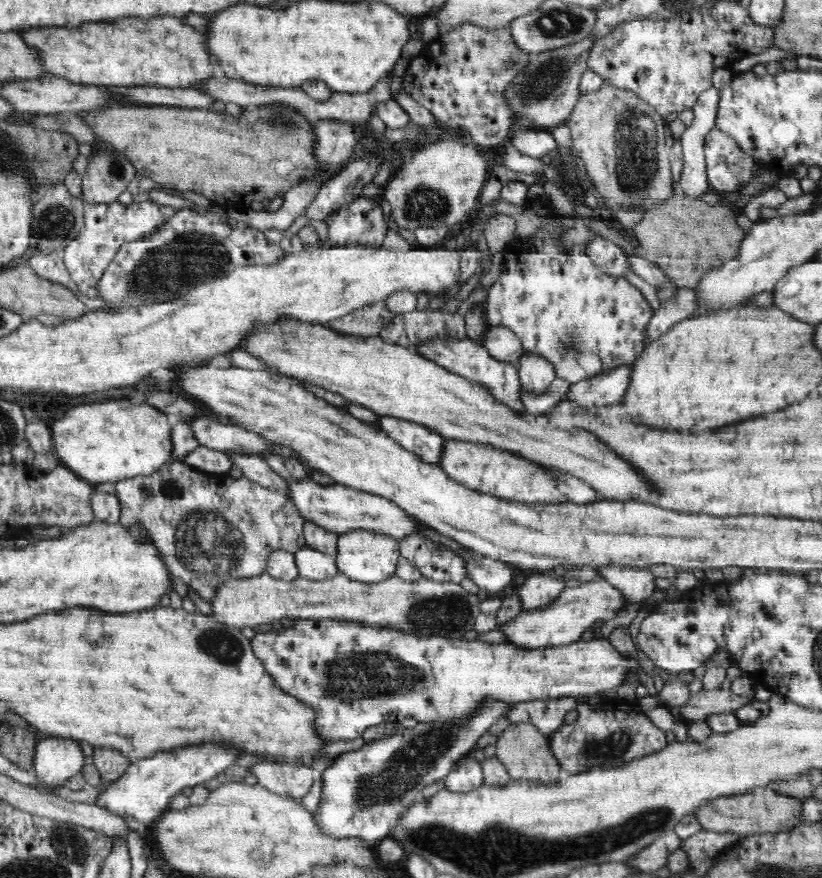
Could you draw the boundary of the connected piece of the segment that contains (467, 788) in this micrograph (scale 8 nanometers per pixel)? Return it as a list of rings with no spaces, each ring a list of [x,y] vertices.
[[[473,756],[458,761],[445,777],[445,788],[456,793],[467,793],[484,784],[482,765]]]

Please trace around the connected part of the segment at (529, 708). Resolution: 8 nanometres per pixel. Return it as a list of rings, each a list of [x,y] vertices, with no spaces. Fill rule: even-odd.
[[[562,697],[526,701],[506,717],[513,724],[532,724],[547,737],[558,731],[570,710],[577,710],[579,698]]]

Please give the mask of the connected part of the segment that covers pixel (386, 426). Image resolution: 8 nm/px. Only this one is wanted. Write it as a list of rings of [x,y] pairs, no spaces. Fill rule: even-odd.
[[[377,415],[379,428],[390,435],[406,450],[412,451],[425,463],[439,465],[443,453],[443,436],[424,425]]]

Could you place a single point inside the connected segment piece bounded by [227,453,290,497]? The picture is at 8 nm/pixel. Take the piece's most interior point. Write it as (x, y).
(260, 472)

